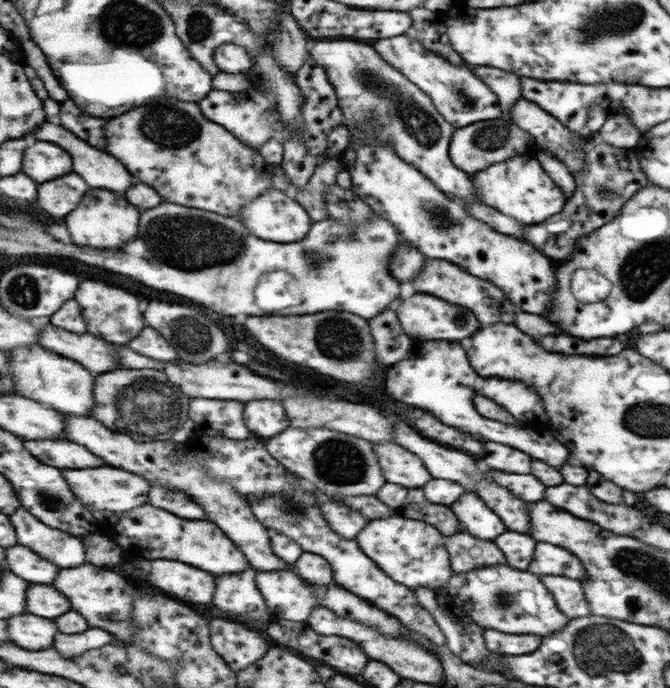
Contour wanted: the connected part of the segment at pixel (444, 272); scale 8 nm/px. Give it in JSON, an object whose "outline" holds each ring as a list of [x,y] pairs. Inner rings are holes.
{"outline":[[[427,258],[423,271],[412,283],[418,293],[428,293],[450,302],[468,308],[479,318],[482,326],[496,323],[513,324],[514,315],[519,311],[514,304],[506,299],[504,291],[494,283],[471,275],[460,266],[442,259]]]}

